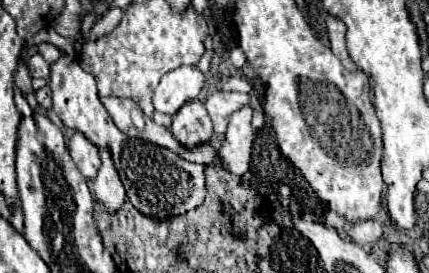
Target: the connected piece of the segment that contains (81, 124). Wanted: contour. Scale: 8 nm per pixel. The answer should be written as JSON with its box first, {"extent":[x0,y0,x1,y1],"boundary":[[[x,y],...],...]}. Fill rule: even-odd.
{"extent":[49,55,205,219],"boundary":[[[63,55],[57,63],[51,65],[51,79],[49,87],[53,91],[53,111],[59,115],[65,127],[73,127],[81,131],[91,143],[99,149],[109,147],[113,155],[113,163],[119,171],[121,183],[127,191],[127,199],[137,207],[141,213],[157,219],[167,219],[171,215],[181,215],[199,207],[205,199],[205,165],[189,163],[177,157],[173,151],[153,145],[141,139],[129,139],[121,133],[103,103],[99,101],[99,93],[95,87],[93,75],[81,69],[79,61],[71,55]]]}

